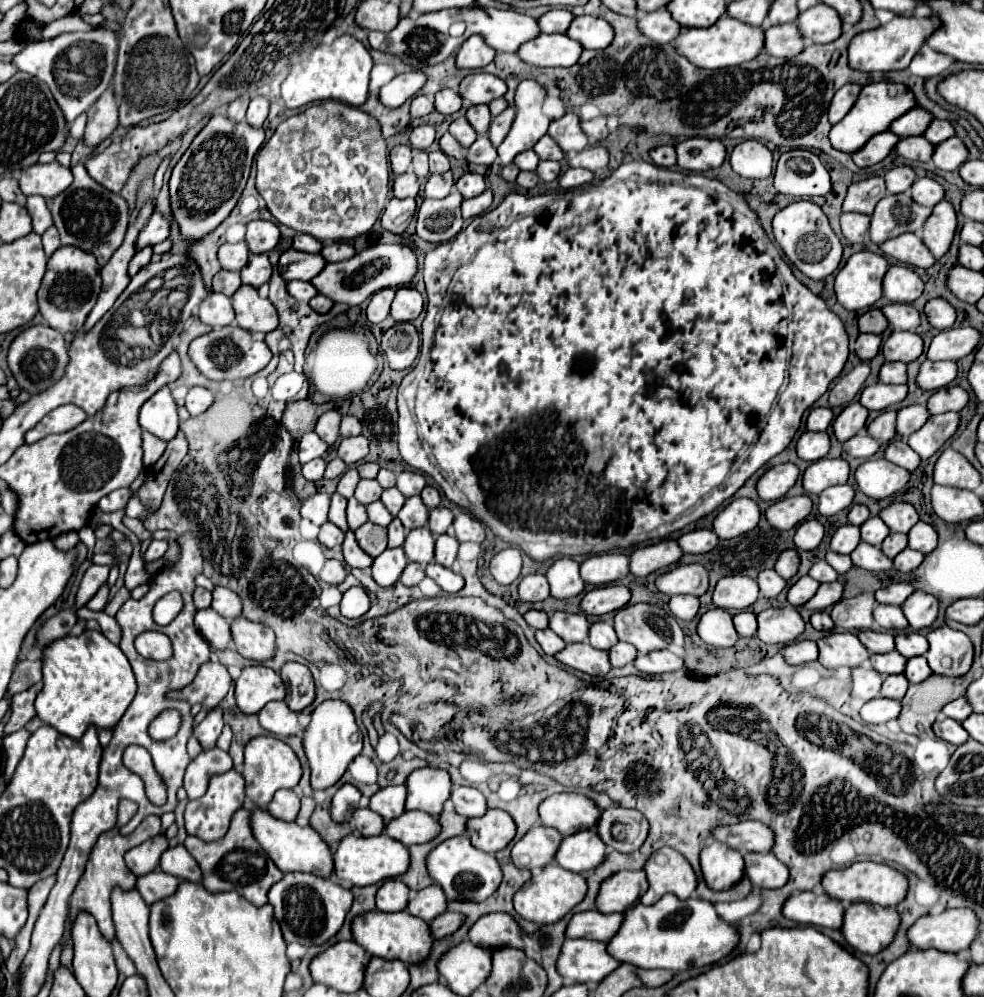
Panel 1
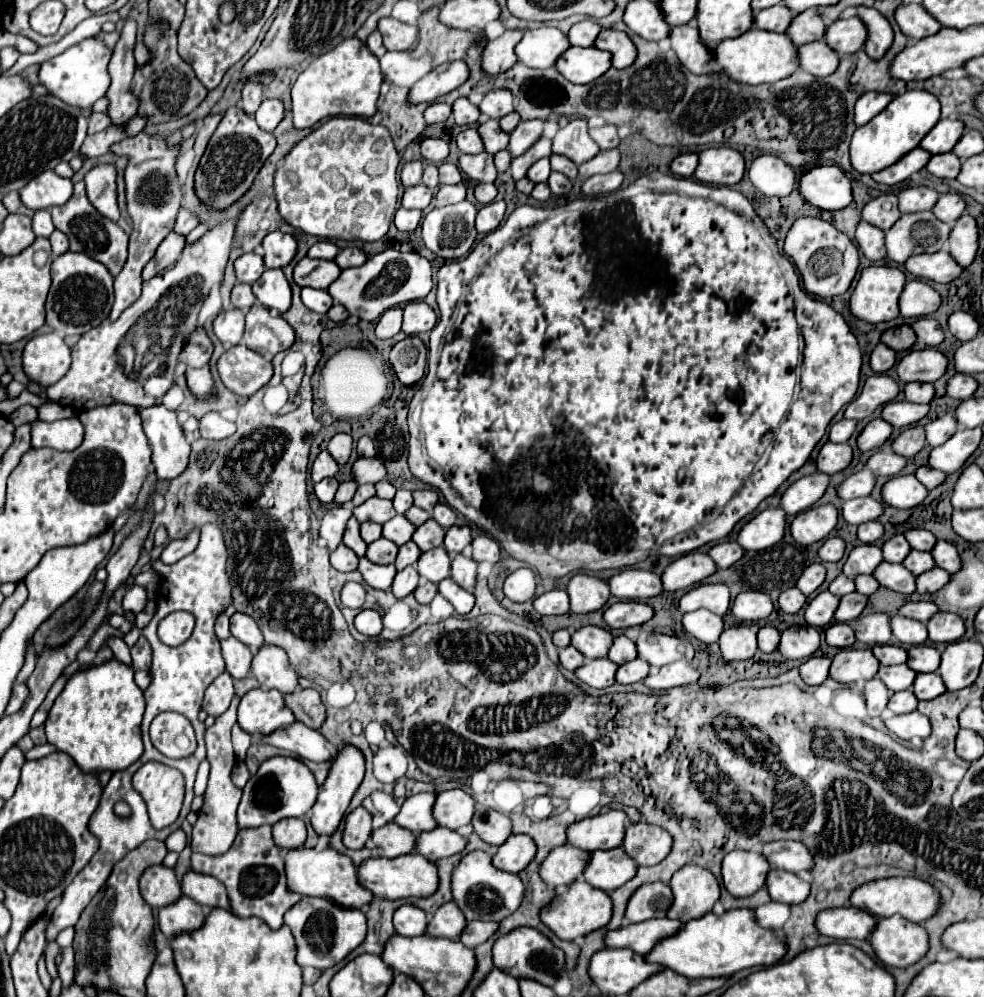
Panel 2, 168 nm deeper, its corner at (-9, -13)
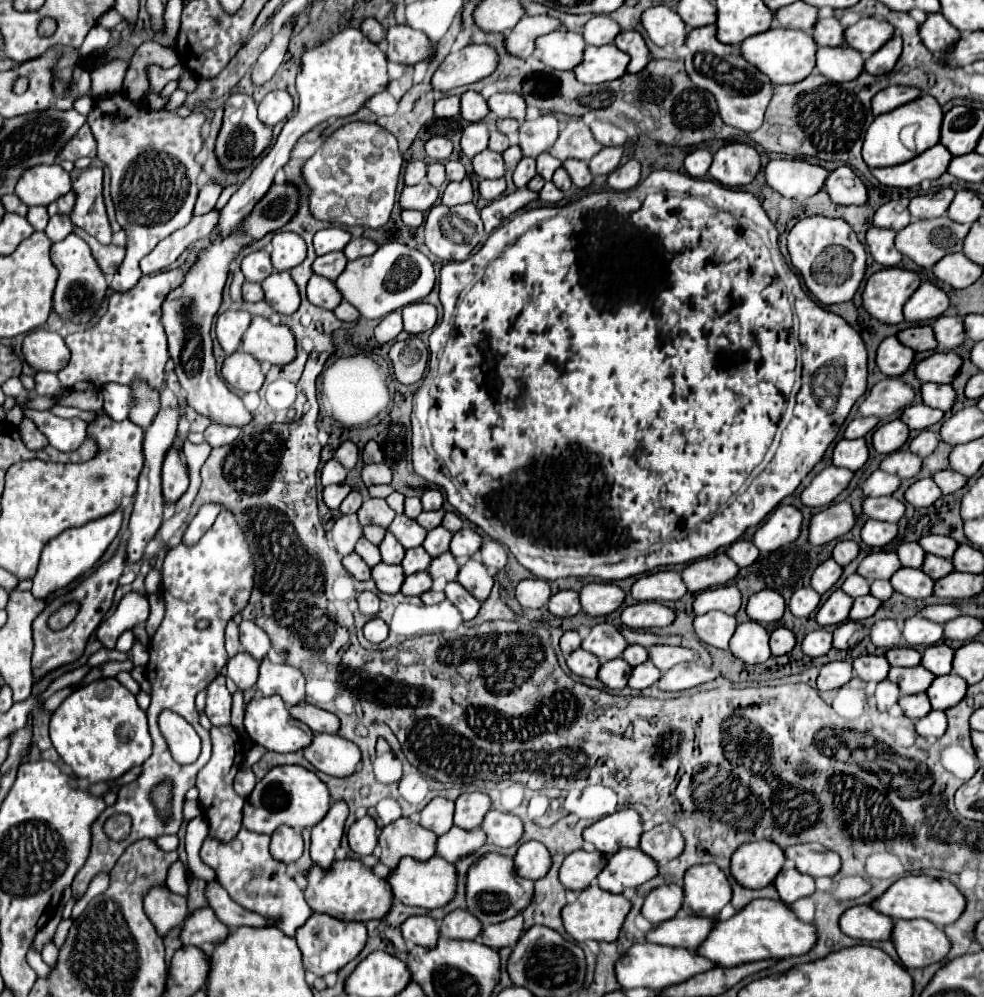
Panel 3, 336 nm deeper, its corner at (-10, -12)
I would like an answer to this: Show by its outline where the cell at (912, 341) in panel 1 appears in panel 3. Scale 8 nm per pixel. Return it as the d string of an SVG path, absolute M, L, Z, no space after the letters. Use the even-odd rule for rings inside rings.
M954 351L934 353L916 365L916 375L920 381L952 383L960 367L962 367L962 359Z

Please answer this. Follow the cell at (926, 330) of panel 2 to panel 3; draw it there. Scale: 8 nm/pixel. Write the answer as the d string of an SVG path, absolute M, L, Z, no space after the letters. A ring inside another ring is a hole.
M938 317L934 321L932 329L934 329L940 349L956 349L966 339L962 321L958 321L956 317Z

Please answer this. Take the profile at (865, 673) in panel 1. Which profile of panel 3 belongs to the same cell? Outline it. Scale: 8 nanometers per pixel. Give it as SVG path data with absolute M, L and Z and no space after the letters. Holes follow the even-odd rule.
M882 681L878 683L878 689L876 689L876 703L878 703L878 709L880 711L886 711L888 707L892 707L894 703L898 703L900 699L900 689L896 683L892 681Z

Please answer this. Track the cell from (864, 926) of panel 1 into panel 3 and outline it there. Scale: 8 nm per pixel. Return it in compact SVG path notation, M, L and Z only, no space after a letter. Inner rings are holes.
M928 919L896 921L892 931L892 943L904 967L928 967L942 961L950 951L950 939L946 933Z

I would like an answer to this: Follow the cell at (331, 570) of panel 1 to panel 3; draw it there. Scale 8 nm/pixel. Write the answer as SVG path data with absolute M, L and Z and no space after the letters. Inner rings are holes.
M364 591L364 593L360 593L360 597L358 597L358 607L360 607L360 611L362 611L364 615L374 617L374 615L380 611L380 599L378 599L374 593Z

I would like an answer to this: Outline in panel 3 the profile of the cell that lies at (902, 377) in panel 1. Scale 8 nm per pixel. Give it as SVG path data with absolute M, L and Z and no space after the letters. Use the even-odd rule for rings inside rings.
M924 383L922 385L922 399L928 407L936 407L942 411L952 409L956 401L956 391L952 385L938 385L938 383Z

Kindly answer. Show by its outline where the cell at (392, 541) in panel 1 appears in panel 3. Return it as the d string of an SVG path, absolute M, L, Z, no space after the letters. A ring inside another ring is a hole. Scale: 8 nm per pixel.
M416 547L416 549L408 549L406 551L402 567L404 567L406 575L412 575L412 573L426 571L430 567L430 561L432 561L432 557L426 553L426 549L424 547Z

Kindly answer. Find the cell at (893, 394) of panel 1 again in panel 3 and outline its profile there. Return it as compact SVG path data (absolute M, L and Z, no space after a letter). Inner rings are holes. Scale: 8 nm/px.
M910 405L902 411L902 421L912 429L912 431L924 431L932 425L936 425L944 417L944 411L940 409L930 409L928 405Z

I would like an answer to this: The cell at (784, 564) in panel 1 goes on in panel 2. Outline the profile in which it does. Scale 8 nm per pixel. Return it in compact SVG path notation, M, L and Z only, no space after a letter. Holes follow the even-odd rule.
M811 564L811 566L807 566L807 568L803 570L803 574L799 576L797 588L799 588L805 596L809 596L811 592L815 592L815 590L823 584L823 580L825 580L825 568L823 568L821 564Z

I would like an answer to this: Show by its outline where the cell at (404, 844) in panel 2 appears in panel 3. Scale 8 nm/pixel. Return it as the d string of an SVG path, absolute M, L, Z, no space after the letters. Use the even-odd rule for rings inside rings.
M400 817L382 829L378 845L382 849L380 861L394 871L402 857L428 861L436 855L436 835L424 829L416 817Z

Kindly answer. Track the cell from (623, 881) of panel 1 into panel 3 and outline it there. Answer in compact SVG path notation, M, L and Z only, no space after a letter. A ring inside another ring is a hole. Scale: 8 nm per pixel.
M662 885L656 887L654 891L650 891L644 899L642 905L642 915L652 923L652 925L660 925L672 917L676 917L676 913L680 911L684 901L684 889L678 885Z

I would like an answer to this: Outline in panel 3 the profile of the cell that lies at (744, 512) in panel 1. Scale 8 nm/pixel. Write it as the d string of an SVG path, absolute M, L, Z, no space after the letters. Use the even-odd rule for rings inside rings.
M780 505L768 515L766 523L756 531L752 541L762 553L776 551L782 545L788 545L800 537L802 521L804 517L796 507Z

